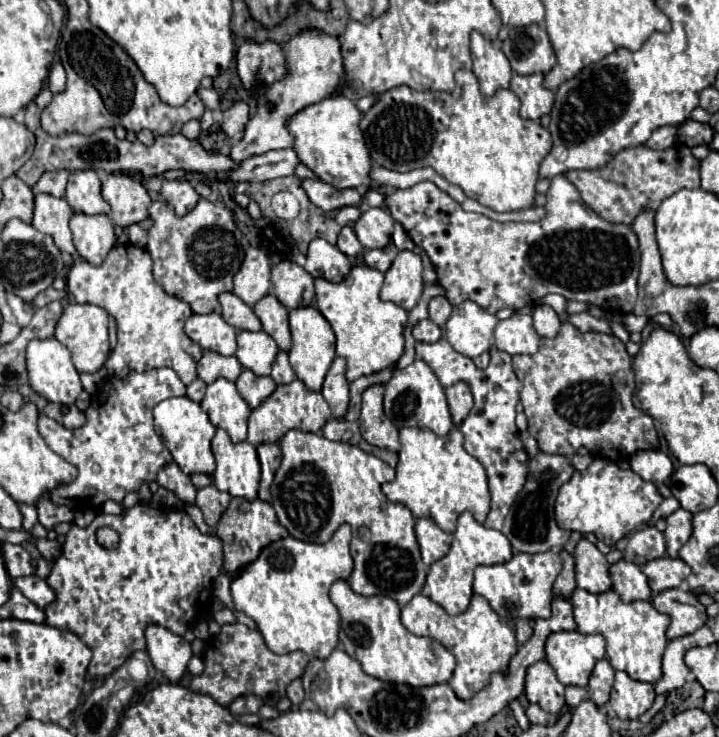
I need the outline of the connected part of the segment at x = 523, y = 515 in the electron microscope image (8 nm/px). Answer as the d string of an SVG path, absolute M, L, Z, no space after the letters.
M538 452L534 458L530 458L530 472L526 478L526 484L524 484L522 492L518 494L514 506L510 508L510 512L504 520L504 526L500 530L510 540L512 548L516 552L540 554L540 552L554 550L554 548L558 550L570 540L570 532L562 530L554 520L554 502L556 502L560 486L566 484L574 472L576 470L568 456Z

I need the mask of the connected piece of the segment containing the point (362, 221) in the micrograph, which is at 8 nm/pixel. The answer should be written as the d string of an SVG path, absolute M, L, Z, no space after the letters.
M368 208L354 224L354 232L366 250L388 246L392 230L394 230L394 220L390 212L380 208Z

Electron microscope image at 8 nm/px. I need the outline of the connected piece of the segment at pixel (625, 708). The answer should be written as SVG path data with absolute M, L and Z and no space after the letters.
M616 672L616 680L610 694L610 706L618 718L634 720L644 714L654 702L654 686L648 682L632 680L626 672Z

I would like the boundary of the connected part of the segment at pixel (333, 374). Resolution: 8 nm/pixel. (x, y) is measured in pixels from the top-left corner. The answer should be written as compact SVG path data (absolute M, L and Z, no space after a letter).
M336 358L322 384L322 394L330 404L334 418L342 418L348 408L348 380L344 372L346 372L346 360Z

